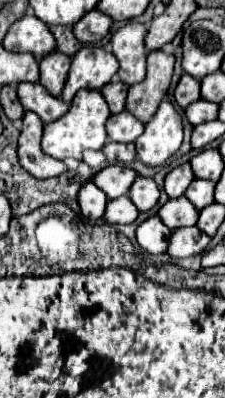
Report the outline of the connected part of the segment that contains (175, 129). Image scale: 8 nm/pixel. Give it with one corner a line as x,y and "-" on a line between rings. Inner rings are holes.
162,100
154,118
144,124
144,134
136,138
136,158
146,166
164,164
182,144
182,120
176,108

